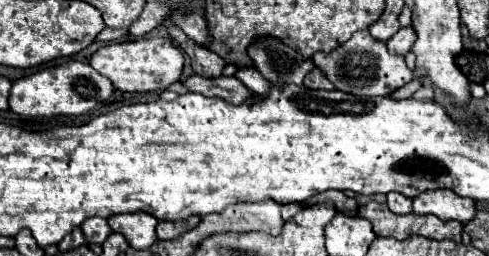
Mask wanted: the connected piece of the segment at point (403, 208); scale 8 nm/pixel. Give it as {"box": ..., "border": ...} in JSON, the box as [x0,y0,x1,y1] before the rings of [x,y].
{"box":[388,193,412,215],"border":[[[388,193],[388,209],[398,215],[412,213],[412,201],[408,197],[402,197],[400,193]]]}

